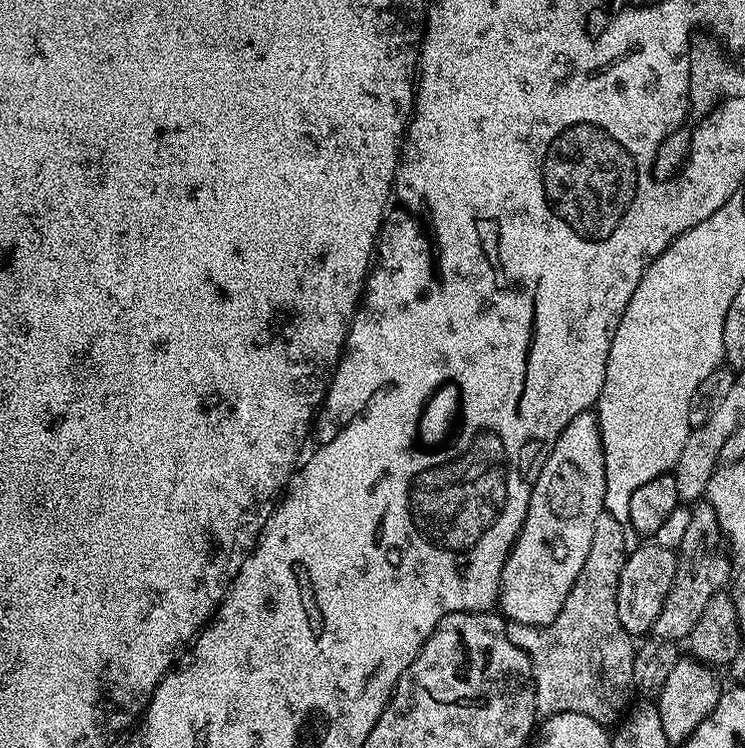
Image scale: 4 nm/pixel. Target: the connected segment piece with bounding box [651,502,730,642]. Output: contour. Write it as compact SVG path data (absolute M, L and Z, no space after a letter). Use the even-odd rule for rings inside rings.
M707 502L697 503L692 508L686 538L682 538L678 549L674 582L666 594L666 602L662 602L662 610L658 610L658 618L651 627L655 639L687 641L694 626L698 626L698 618L702 618L702 610L706 610L706 602L710 602L710 598L714 598L714 594L729 583L728 560L716 553L716 543L719 540L722 540L722 533L720 524L716 521L715 510Z

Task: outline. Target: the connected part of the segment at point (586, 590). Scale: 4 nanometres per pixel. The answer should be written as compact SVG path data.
M601 512L598 522L594 522L594 542L590 542L590 554L586 554L586 562L558 618L541 628L511 622L504 625L510 642L514 642L514 646L518 646L530 658L532 681L536 684L536 711L541 717L573 712L588 715L597 723L608 726L621 719L622 713L629 707L628 699L634 696L632 679L636 648L633 637L618 620L618 578L630 551L624 537L625 531L625 525L620 524L618 518L609 512Z

